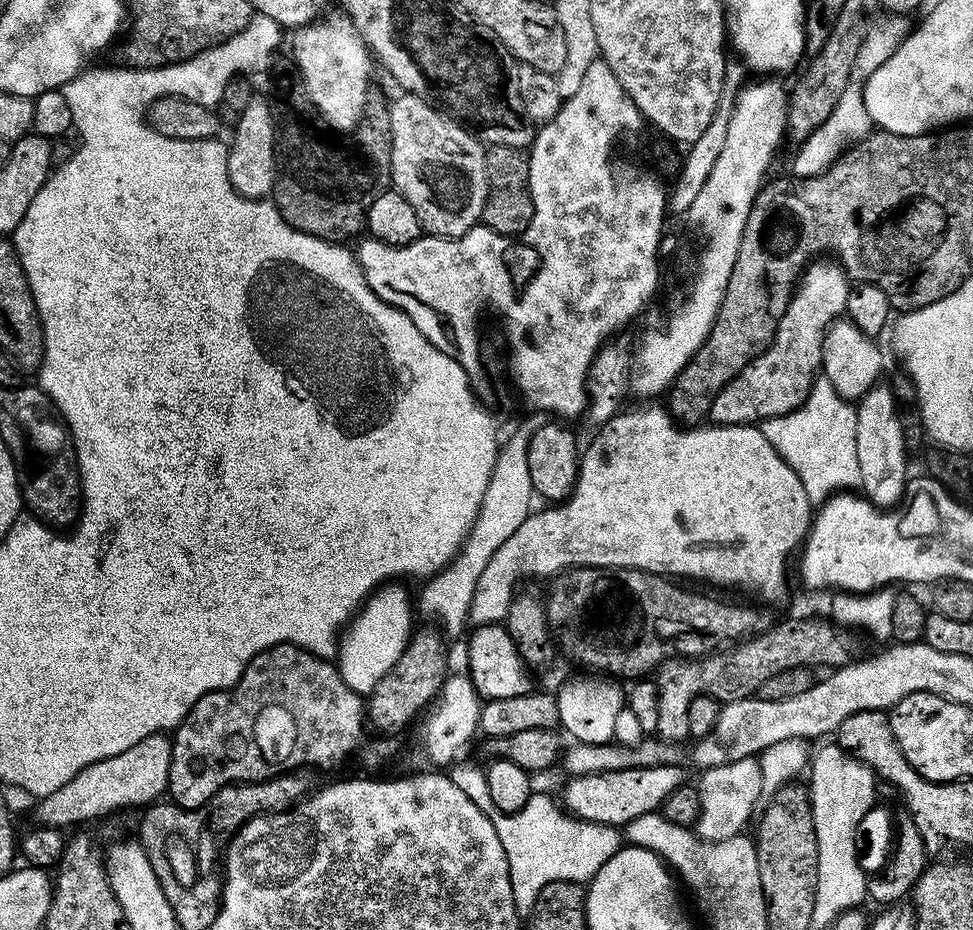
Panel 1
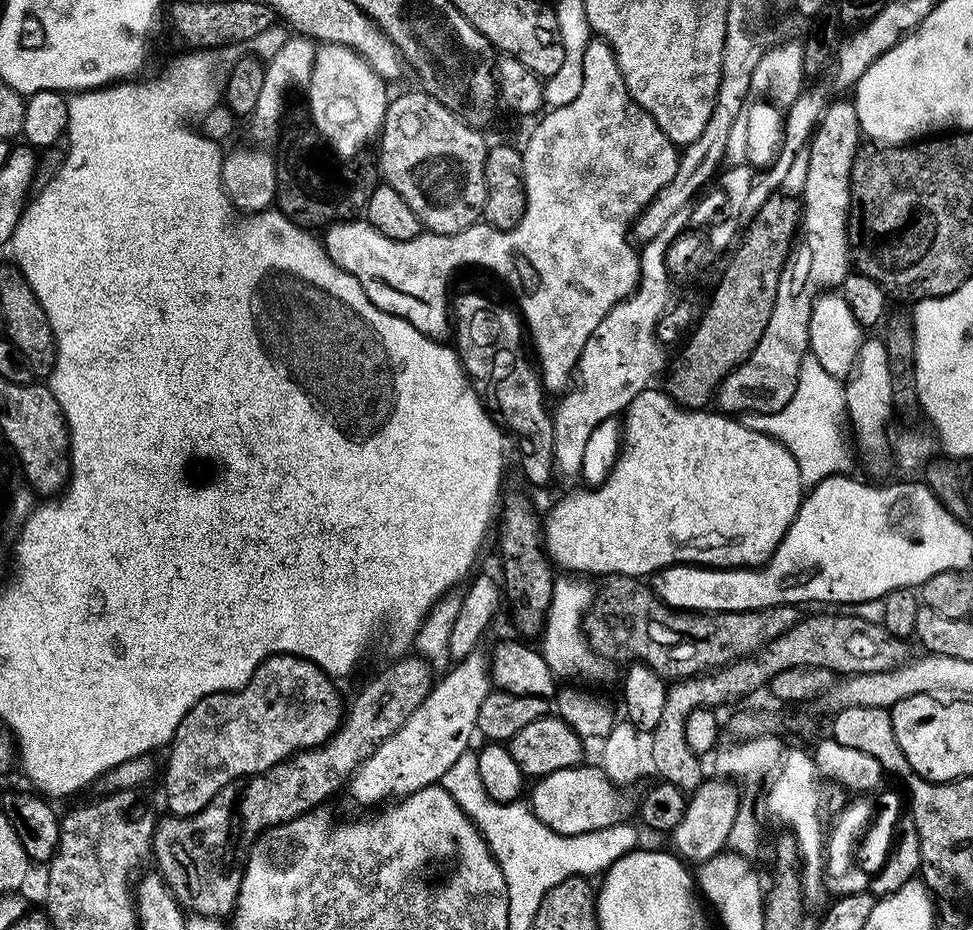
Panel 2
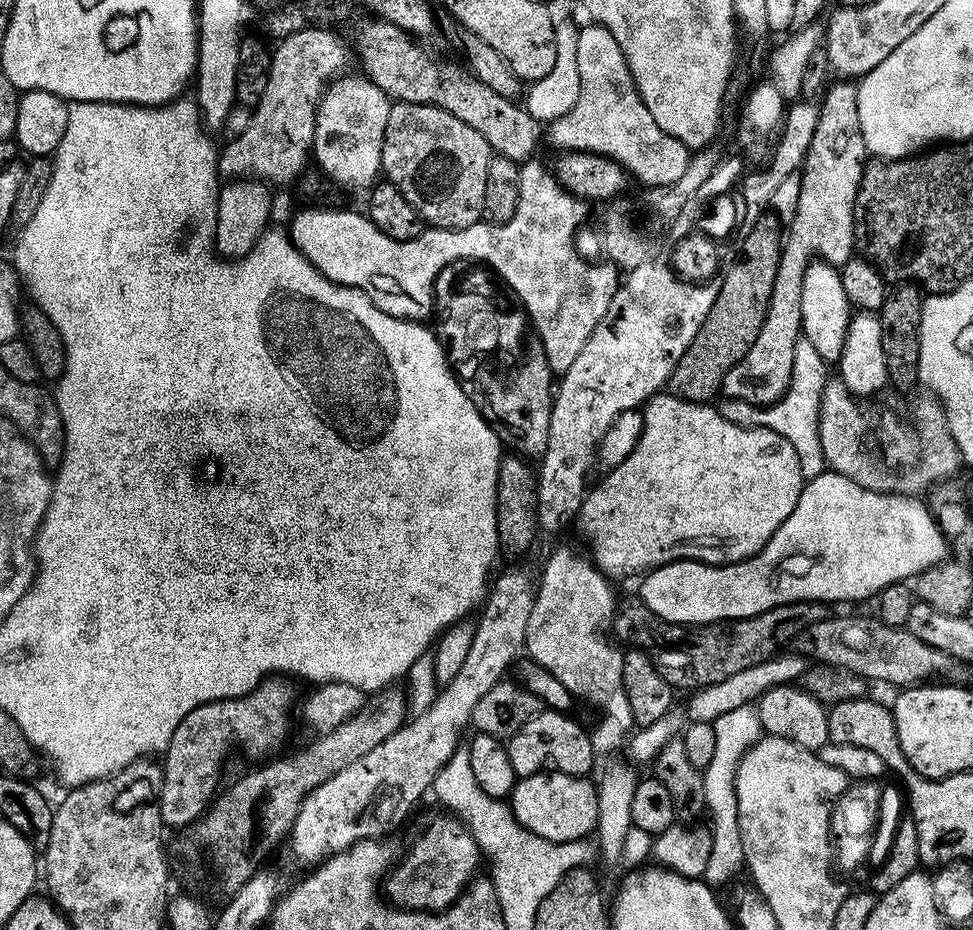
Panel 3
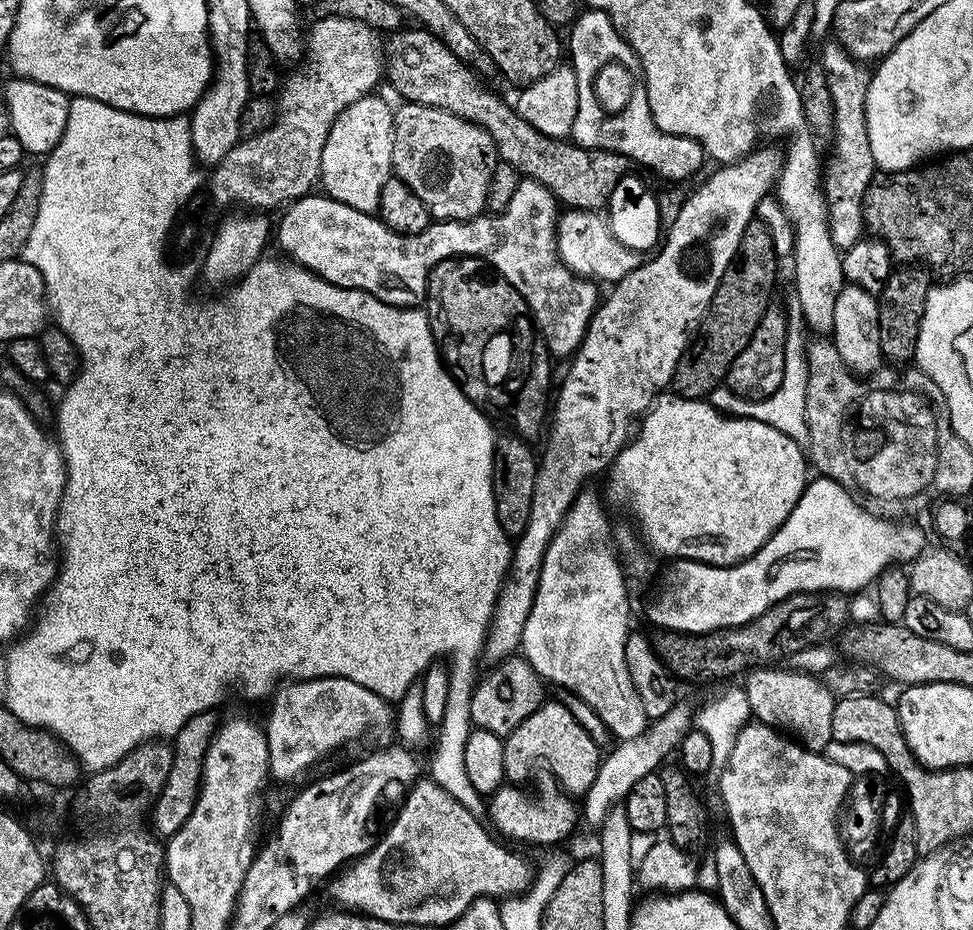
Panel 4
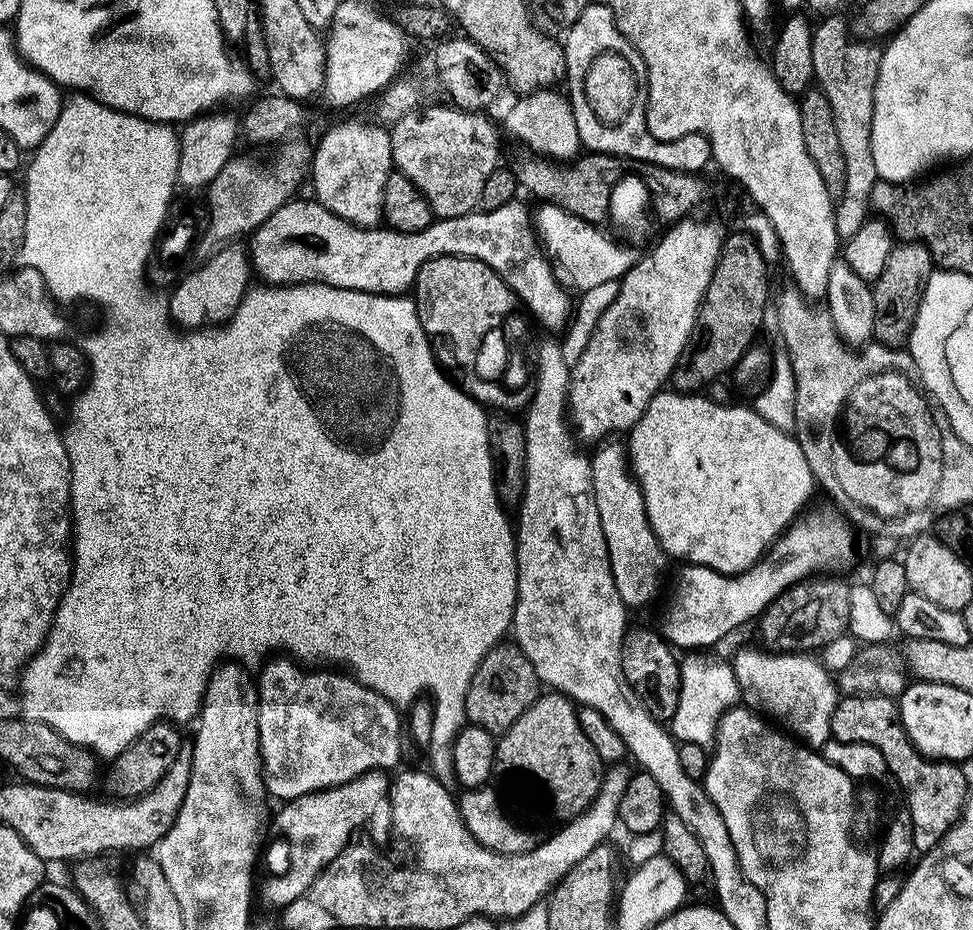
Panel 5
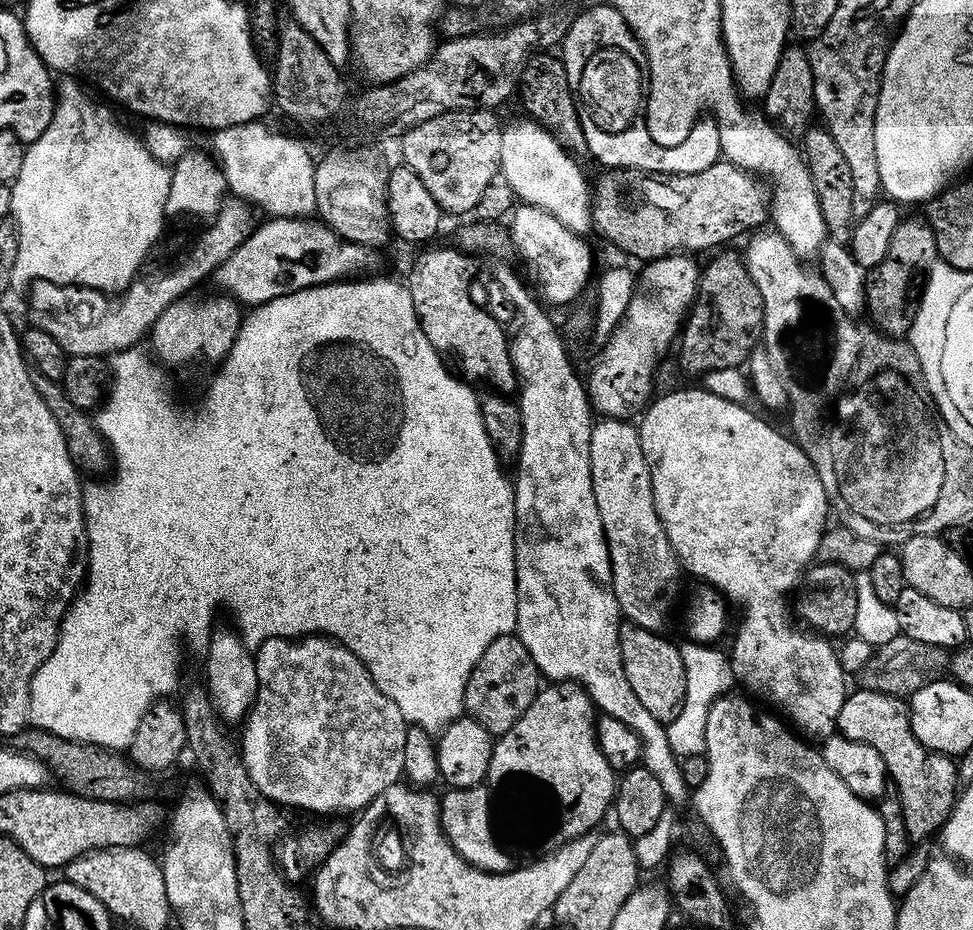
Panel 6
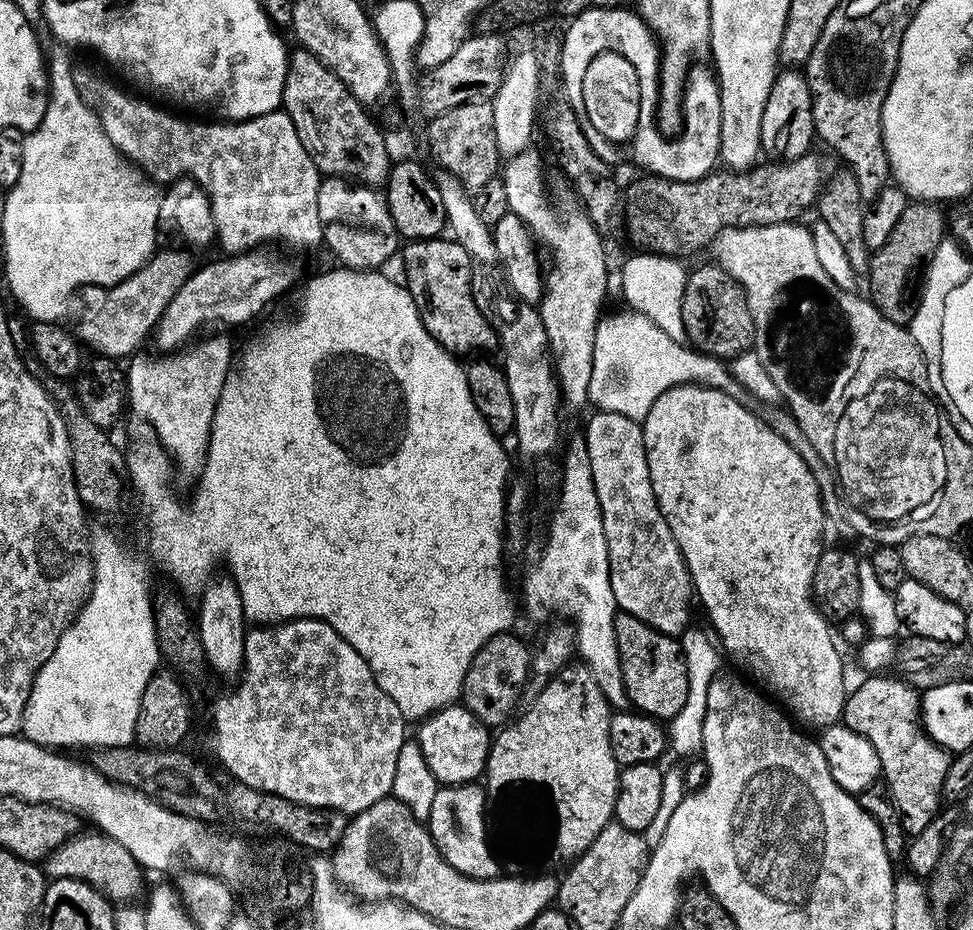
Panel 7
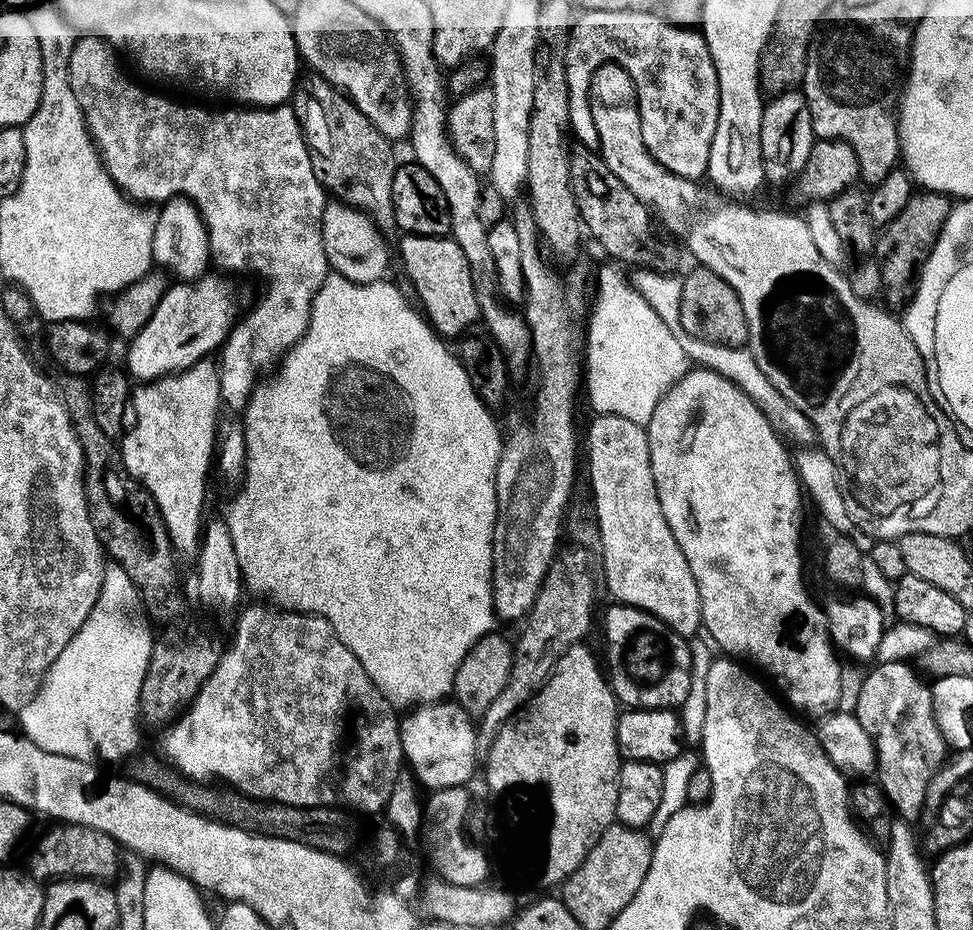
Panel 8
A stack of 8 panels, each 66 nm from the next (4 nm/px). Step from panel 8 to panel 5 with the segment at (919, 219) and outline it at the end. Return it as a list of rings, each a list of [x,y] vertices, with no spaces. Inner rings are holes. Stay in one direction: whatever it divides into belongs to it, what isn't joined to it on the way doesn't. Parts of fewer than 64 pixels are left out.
[[[909,240],[895,245],[892,253],[886,259],[882,274],[870,285],[874,298],[874,328],[875,343],[885,344],[887,348],[897,350],[907,345],[914,322],[918,318],[920,303],[928,285],[928,279],[934,271],[934,261],[930,250],[919,240]]]

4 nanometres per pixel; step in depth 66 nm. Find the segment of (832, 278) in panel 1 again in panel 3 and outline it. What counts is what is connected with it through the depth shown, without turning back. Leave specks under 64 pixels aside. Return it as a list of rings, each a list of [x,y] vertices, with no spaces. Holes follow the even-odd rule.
[[[840,78],[829,83],[819,101],[817,129],[814,130],[799,173],[798,206],[782,240],[770,306],[766,310],[762,330],[758,330],[758,338],[754,338],[754,346],[750,346],[742,362],[738,362],[738,366],[726,374],[722,389],[725,396],[761,406],[782,399],[790,386],[796,344],[802,339],[802,278],[809,258],[819,258],[823,263],[841,266],[857,251],[856,199],[870,153],[864,145],[858,122],[856,89],[855,83]]]

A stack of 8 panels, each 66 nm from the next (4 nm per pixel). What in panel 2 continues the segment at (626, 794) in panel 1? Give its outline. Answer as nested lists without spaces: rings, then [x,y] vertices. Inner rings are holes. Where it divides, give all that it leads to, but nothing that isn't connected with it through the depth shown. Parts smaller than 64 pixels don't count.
[[[579,764],[566,770],[552,771],[539,777],[528,794],[528,804],[532,812],[544,825],[563,836],[600,832],[619,821],[618,796],[616,786],[603,771],[594,764]]]

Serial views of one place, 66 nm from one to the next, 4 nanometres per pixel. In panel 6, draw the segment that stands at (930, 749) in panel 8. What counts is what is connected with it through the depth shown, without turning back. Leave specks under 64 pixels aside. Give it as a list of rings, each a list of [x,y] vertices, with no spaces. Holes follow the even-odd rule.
[[[866,688],[855,691],[845,695],[842,710],[838,710],[836,732],[854,742],[874,746],[874,750],[882,754],[894,795],[900,799],[909,841],[924,842],[929,839],[927,836],[935,837],[956,806],[957,761],[940,752],[932,752],[918,742],[910,722],[908,705],[903,699]]]

